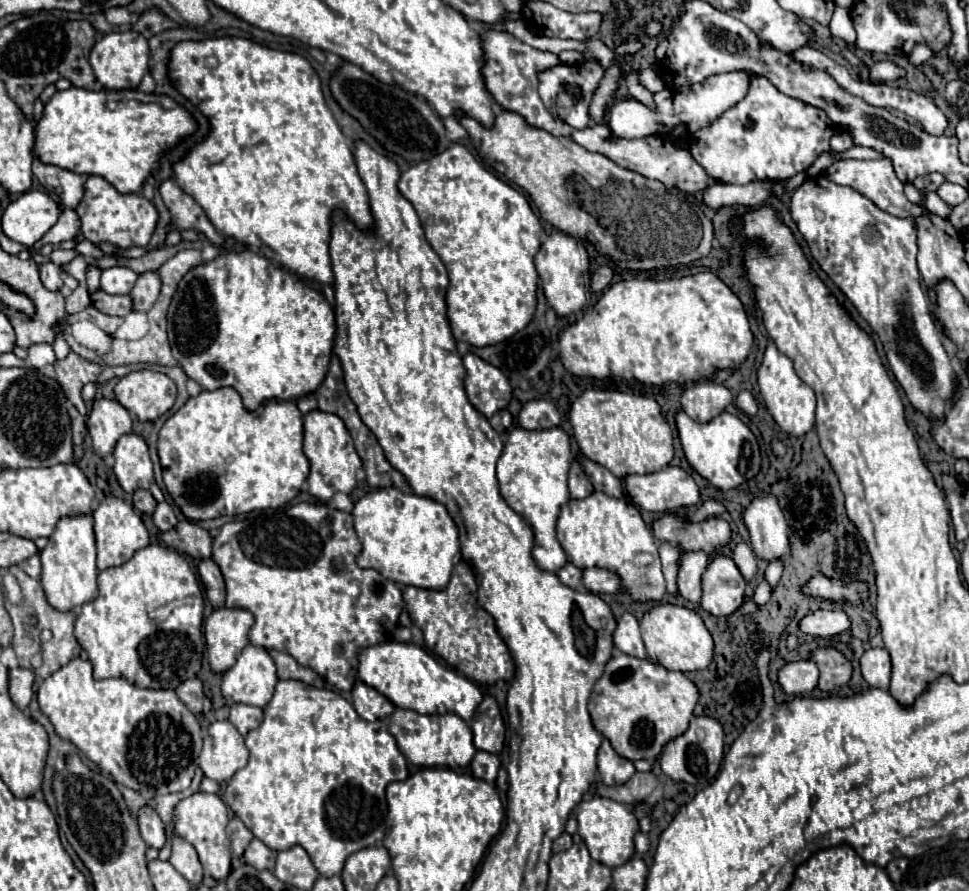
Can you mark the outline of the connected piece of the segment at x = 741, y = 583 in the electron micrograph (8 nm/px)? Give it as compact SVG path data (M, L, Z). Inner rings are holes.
M718 552L712 556L702 576L700 606L714 616L730 616L744 602L746 580L732 556Z

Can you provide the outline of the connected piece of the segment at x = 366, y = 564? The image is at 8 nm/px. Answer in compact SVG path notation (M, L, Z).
M380 488L360 498L352 516L362 544L356 558L360 568L374 568L384 578L406 586L440 590L448 584L460 541L458 528L442 504L398 488Z

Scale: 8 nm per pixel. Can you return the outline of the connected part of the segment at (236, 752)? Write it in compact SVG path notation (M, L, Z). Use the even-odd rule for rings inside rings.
M230 720L212 722L204 736L198 765L204 776L216 782L228 782L234 772L248 764L248 748L242 734Z

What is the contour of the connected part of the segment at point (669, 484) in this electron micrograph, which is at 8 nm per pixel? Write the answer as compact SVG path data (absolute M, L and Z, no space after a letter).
M666 466L660 472L654 474L644 474L644 476L626 476L624 478L624 490L626 496L632 500L632 504L636 504L638 508L644 508L648 512L672 512L678 508L690 508L696 506L700 502L700 488L694 482L694 478L678 468L678 466Z

